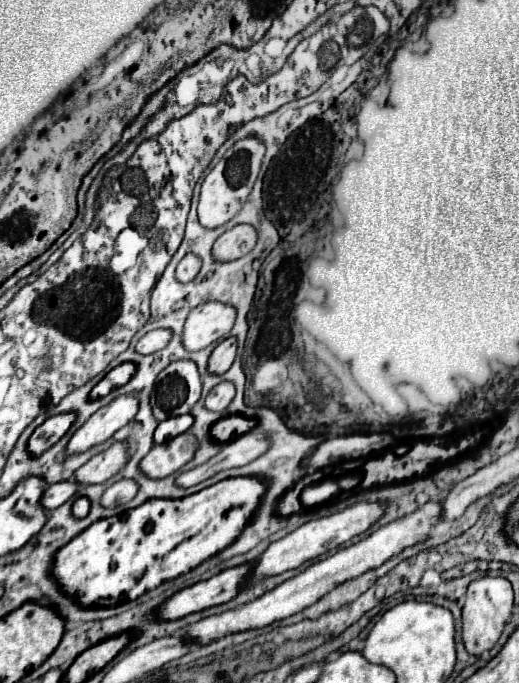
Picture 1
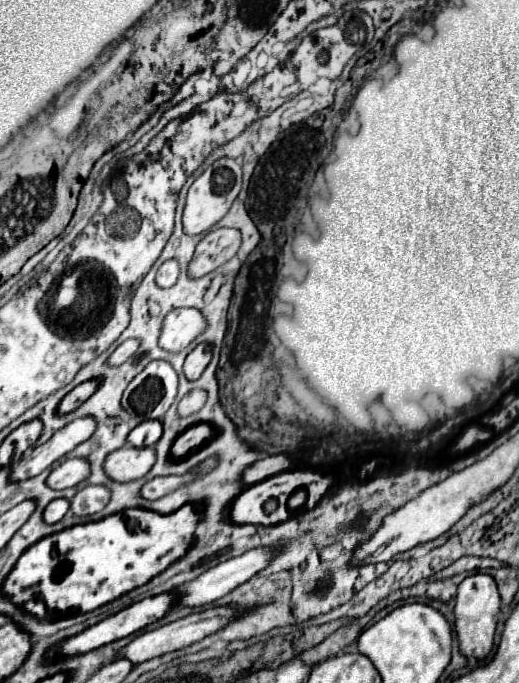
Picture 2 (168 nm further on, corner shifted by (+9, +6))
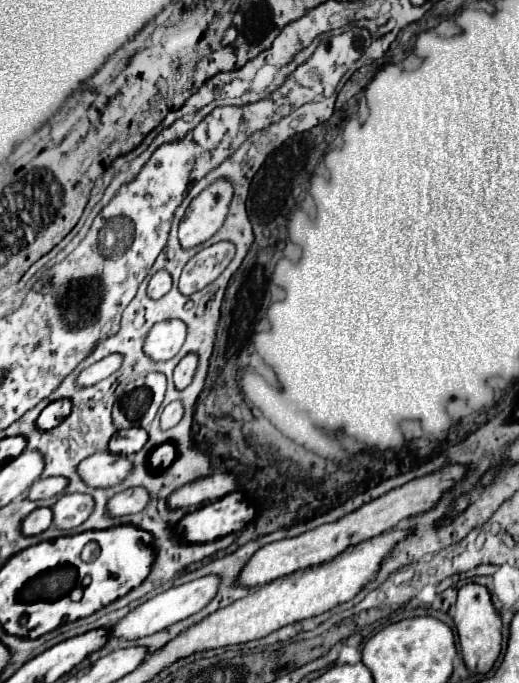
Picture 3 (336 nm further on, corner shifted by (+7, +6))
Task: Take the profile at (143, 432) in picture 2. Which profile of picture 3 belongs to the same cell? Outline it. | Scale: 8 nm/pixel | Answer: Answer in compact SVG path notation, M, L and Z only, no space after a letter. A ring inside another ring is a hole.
M129 428L129 430L117 430L113 438L109 440L109 452L111 454L123 454L131 456L143 448L147 442L147 432L143 428Z

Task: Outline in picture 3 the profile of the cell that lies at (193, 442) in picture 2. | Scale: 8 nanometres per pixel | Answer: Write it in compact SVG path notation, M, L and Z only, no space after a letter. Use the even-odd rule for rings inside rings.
M161 444L157 446L149 456L149 468L151 470L165 470L171 460L175 460L175 446L173 444Z

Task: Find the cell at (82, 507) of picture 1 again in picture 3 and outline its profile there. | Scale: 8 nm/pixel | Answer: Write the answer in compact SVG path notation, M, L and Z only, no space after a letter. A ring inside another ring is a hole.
M49 508L33 510L21 524L23 536L37 536L37 534L45 532L51 526L51 518L53 518L53 514Z

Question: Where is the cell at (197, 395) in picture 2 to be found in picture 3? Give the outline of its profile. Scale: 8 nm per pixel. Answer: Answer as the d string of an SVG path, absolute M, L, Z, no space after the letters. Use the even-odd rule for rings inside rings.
M179 400L165 406L165 410L161 414L161 430L173 428L181 420L181 416L183 416L183 404L179 404Z

